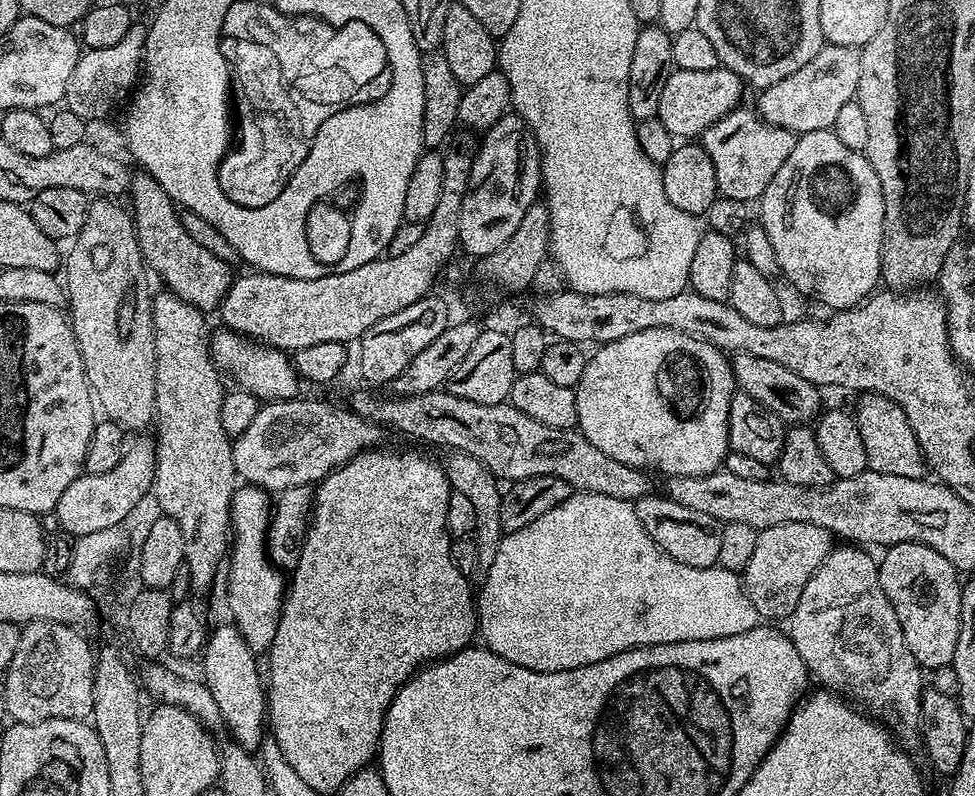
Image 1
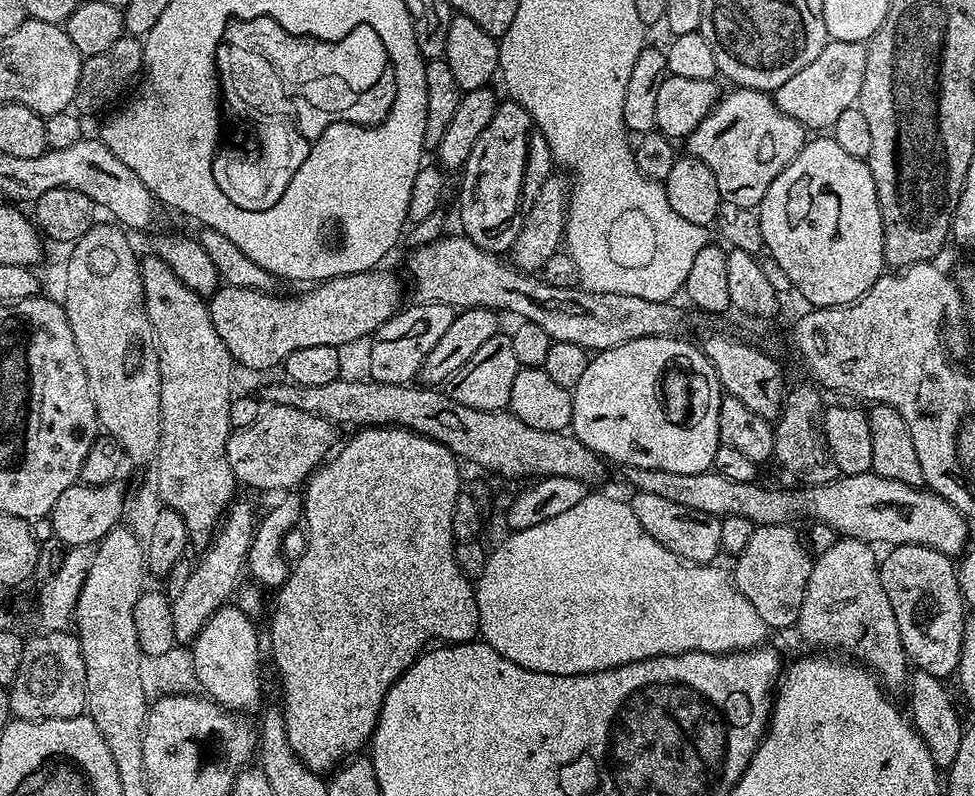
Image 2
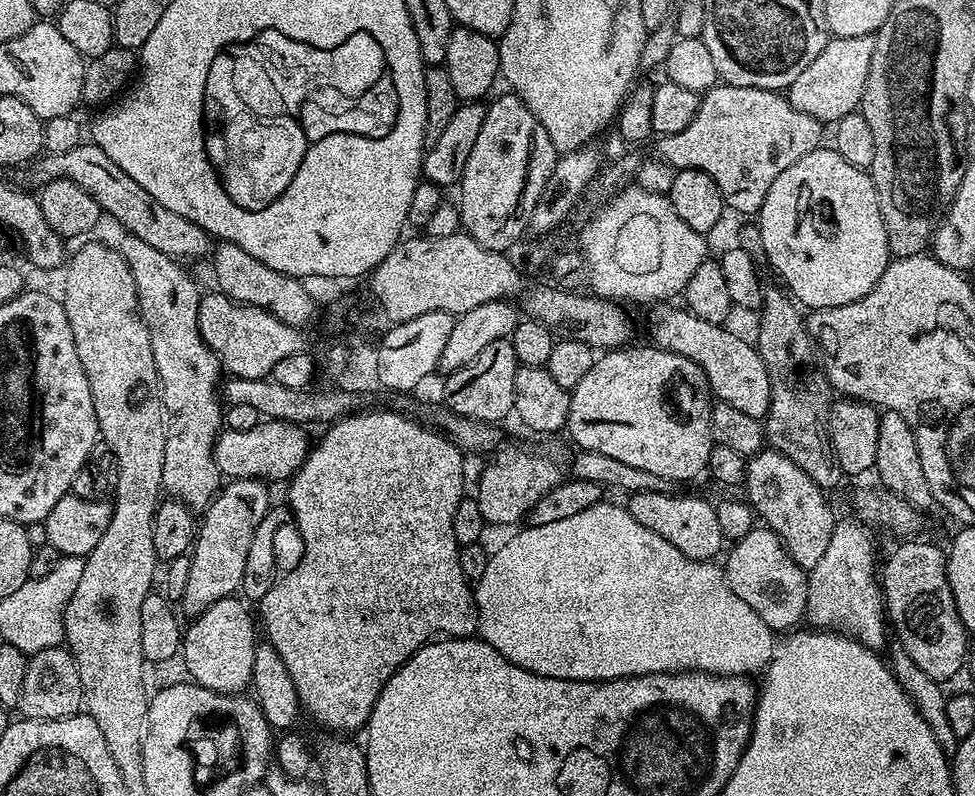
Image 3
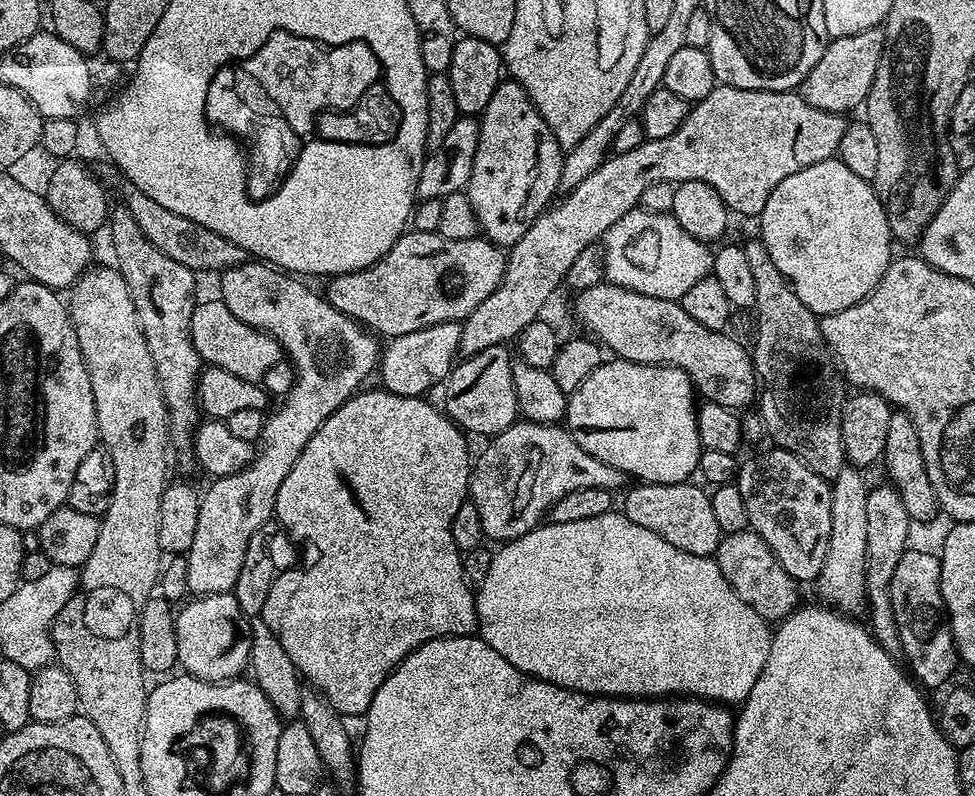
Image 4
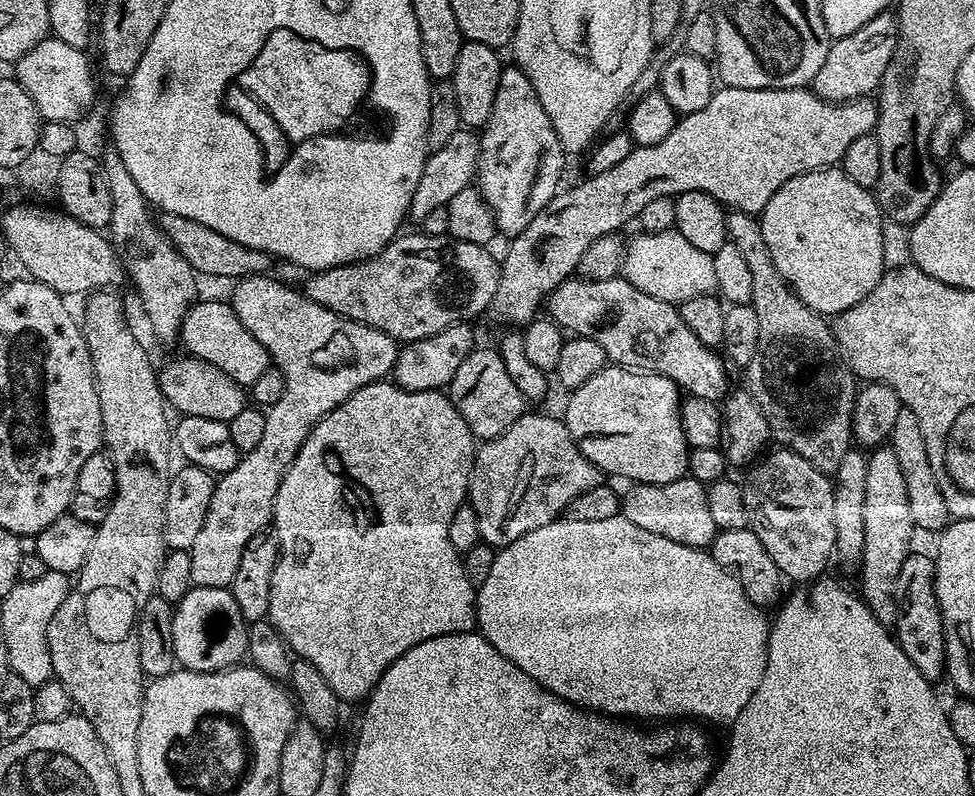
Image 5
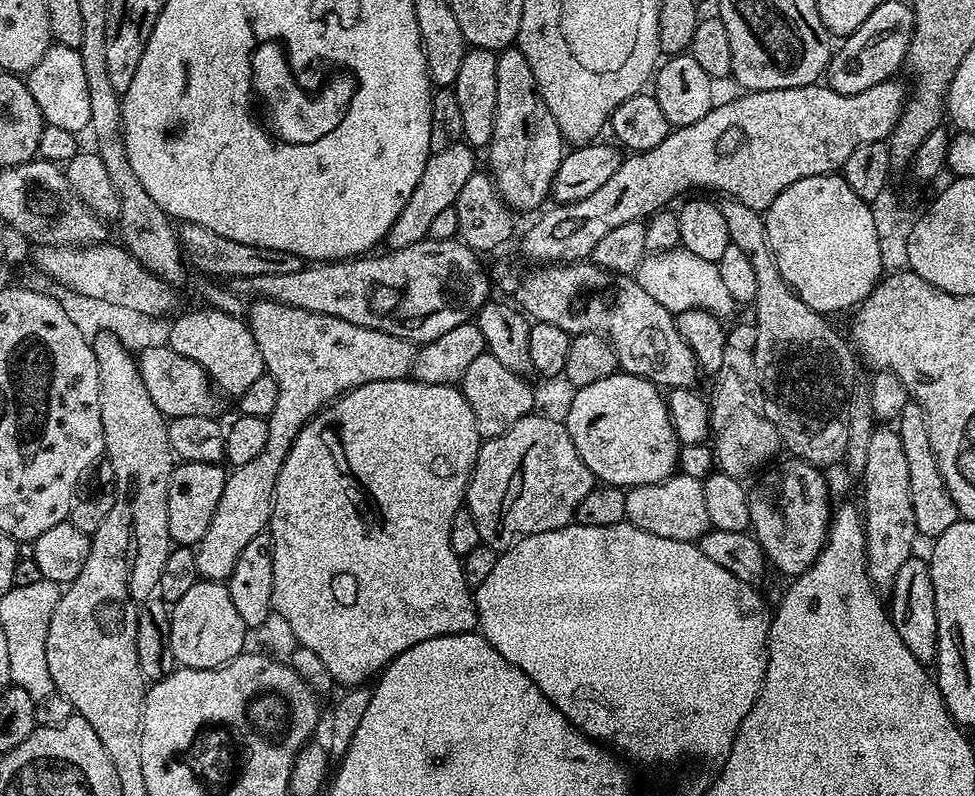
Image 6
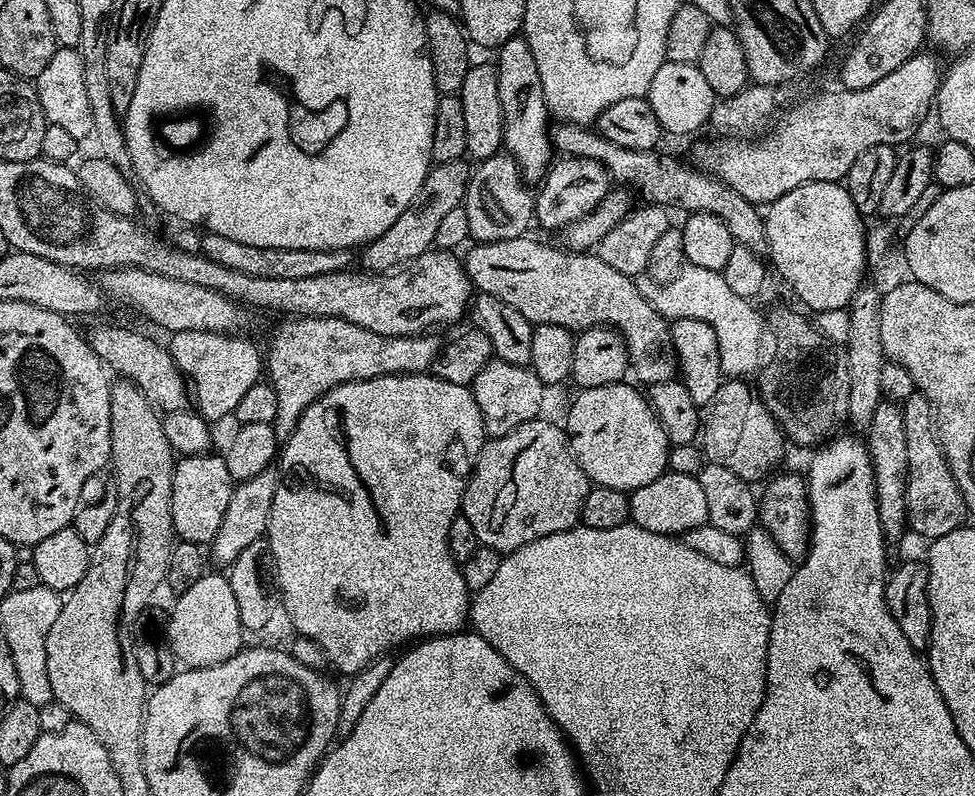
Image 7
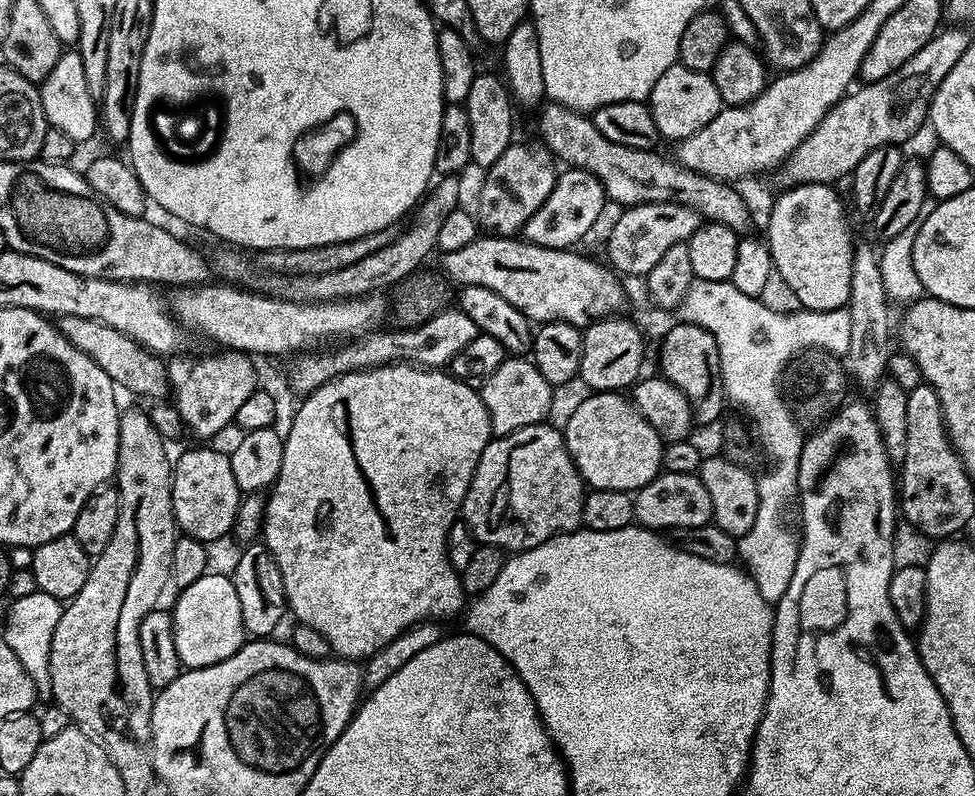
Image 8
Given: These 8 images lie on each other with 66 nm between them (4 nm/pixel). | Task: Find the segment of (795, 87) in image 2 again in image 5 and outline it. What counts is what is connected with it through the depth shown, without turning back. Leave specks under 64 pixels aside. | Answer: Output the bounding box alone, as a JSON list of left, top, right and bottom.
[812,10,897,104]

